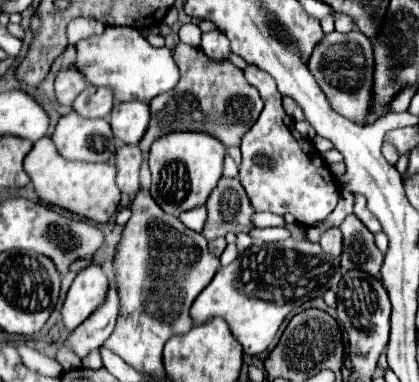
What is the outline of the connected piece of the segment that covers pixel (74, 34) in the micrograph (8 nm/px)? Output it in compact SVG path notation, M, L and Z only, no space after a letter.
M75 18L67 26L69 44L77 44L81 38L87 38L87 36L93 36L93 34L101 34L103 30L105 30L105 24L101 24L99 20L93 20L93 18Z

